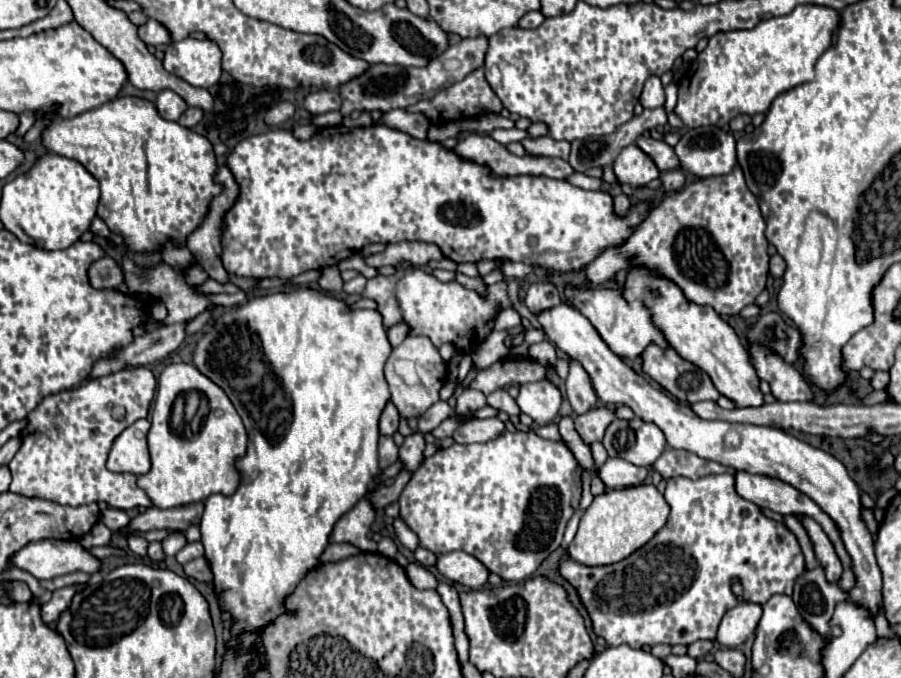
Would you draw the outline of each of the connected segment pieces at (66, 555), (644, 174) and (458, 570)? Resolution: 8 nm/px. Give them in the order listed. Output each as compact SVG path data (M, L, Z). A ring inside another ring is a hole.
M33 541L9 557L9 565L29 571L37 579L53 579L73 571L93 573L99 559L87 553L79 541Z
M629 145L619 153L613 161L613 171L617 185L631 185L633 189L645 187L659 177L659 169L649 157L645 157L645 153L641 153L641 149L637 149L637 145Z
M451 551L451 553L439 555L435 567L449 581L455 581L459 585L473 587L473 589L485 585L489 575L485 565L465 551Z

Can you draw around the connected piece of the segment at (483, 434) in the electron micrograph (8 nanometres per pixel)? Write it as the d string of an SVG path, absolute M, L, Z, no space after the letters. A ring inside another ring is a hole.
M481 419L481 421L467 421L457 429L453 439L457 443L485 443L501 437L505 431L505 423L501 419Z

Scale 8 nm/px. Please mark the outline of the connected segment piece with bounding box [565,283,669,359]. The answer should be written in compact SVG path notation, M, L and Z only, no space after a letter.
M569 283L565 285L565 299L571 307L575 307L581 315L585 315L591 321L591 325L597 329L597 333L609 345L609 349L623 359L639 359L649 345L657 345L661 349L669 347L665 335L653 325L651 313L645 307L645 303L641 299L629 303L623 297L623 289L609 289L609 287L593 289L587 285L579 287Z

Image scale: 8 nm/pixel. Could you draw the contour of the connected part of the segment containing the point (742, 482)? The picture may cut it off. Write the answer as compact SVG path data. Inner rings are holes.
M737 471L737 473L735 473L735 489L737 489L737 493L739 493L743 499L747 499L747 501L751 501L751 503L755 503L755 505L759 505L759 507L767 507L767 509L771 509L771 511L777 511L777 513L781 513L781 515L797 515L797 513L799 513L799 515L809 515L809 517L813 517L813 519L825 529L825 533L829 535L829 539L833 539L835 549L837 549L837 553L839 553L839 557L841 557L841 561L843 561L845 573L843 573L843 577L841 577L841 581L839 581L839 587L845 589L845 591L849 591L849 589L855 585L855 577L853 577L851 565L849 565L849 555L845 553L845 547L841 545L841 537L839 537L839 533L837 533L837 527L833 525L833 521L821 511L821 507L819 507L813 499L809 499L807 495L803 495L799 489L793 489L793 485L785 485L785 481L777 481L775 477L765 477L765 475L757 475L757 473L741 473L741 471Z

